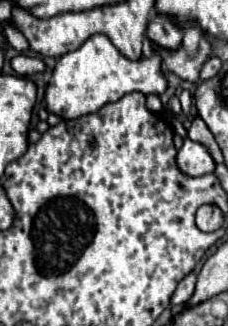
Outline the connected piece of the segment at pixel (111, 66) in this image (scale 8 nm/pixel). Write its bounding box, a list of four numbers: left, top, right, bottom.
[45,35,167,119]

